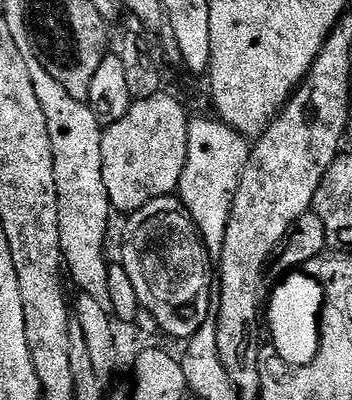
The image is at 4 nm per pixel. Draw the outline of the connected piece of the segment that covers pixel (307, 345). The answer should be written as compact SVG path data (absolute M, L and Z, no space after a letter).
M295 270L275 288L271 305L266 305L265 320L271 323L275 352L291 368L304 368L319 351L319 325L323 314L323 287L306 271Z

